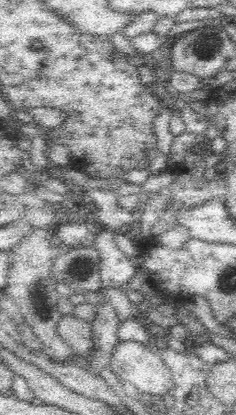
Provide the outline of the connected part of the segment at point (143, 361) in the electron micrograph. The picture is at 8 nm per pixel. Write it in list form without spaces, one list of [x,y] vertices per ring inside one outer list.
[[[119,342],[110,357],[109,369],[142,395],[163,395],[171,391],[170,369],[150,345]]]

